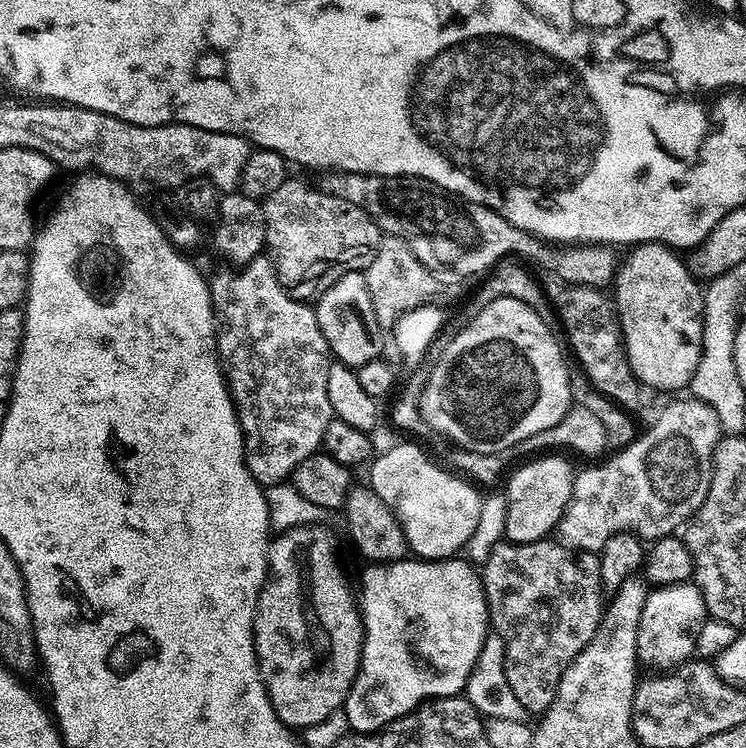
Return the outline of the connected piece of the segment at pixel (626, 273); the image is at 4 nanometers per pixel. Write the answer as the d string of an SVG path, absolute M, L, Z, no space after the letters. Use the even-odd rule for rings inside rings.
M637 244L631 249L632 252L628 257L623 257L622 263L619 265L618 271L614 277L614 289L616 288L616 296L614 295L614 307L616 316L620 320L620 330L624 334L624 350L628 354L628 361L632 367L632 373L640 381L645 389L657 388L660 392L676 392L679 388L687 389L692 383L692 375L694 370L698 370L698 362L702 354L702 326L704 325L703 300L704 293L701 285L698 283L697 277L688 271L688 265L683 259L680 260L673 249L663 244Z

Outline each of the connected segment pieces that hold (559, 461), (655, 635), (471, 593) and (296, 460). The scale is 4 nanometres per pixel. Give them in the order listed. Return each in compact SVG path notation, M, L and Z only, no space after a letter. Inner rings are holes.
M544 454L539 458L529 459L519 465L507 477L506 495L508 506L506 508L505 537L514 544L529 544L545 539L548 532L559 525L572 500L572 481L574 467L568 460L563 460L560 454Z
M695 583L653 587L646 598L646 606L642 606L642 622L638 622L636 654L639 663L656 668L652 670L672 670L687 664L693 659L698 630L702 630L705 619L704 599Z
M405 558L395 560L393 564L369 563L367 567L368 569L360 576L361 588L360 584L358 588L360 614L364 618L364 649L360 655L360 669L356 675L356 681L352 683L352 689L348 692L343 707L343 712L349 720L352 732L379 732L387 724L392 724L395 720L401 720L407 712L416 711L421 704L437 696L455 696L463 693L467 686L467 680L475 668L475 663L478 662L479 652L483 648L484 640L490 633L488 603L484 597L484 582L481 573L467 559L426 560L423 558Z
M267 255L255 256L249 264L243 265L239 270L228 271L232 272L220 272L210 280L212 311L216 314L216 354L220 357L220 366L224 370L228 392L232 395L232 402L236 406L236 417L244 435L244 461L250 474L262 486L282 484L291 477L292 472L299 464L306 462L306 458L321 451L326 426L330 426L330 422L334 418L330 406L330 394L326 394L326 374L330 374L330 366L334 362L334 357L328 351L328 343L318 326L315 311L307 303L295 300L293 296L288 295L288 292L278 282L272 261L268 259Z

